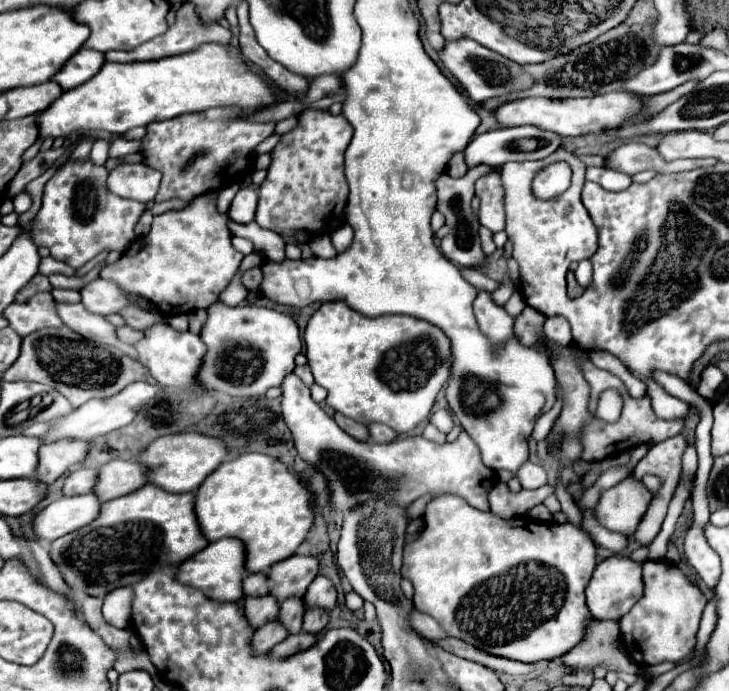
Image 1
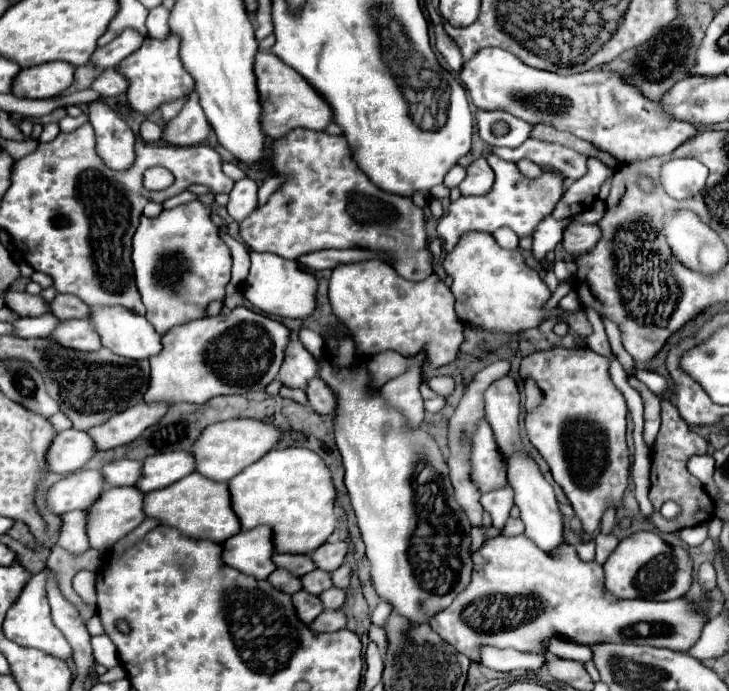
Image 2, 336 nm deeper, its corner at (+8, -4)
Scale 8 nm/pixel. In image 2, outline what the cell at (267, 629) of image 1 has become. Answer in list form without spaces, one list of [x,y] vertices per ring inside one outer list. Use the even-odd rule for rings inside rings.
[[[300,590],[292,596],[292,602],[296,606],[296,612],[298,612],[298,618],[304,622],[304,624],[310,624],[322,610],[322,602],[320,602],[320,596],[314,596],[306,590]]]

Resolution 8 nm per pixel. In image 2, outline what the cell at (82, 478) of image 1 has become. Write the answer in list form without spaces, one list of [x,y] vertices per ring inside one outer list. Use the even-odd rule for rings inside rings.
[[[116,460],[106,464],[104,480],[108,486],[134,486],[142,476],[142,462],[140,460]]]

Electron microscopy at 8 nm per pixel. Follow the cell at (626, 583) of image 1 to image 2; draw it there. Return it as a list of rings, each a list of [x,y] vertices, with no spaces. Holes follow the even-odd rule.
[[[634,532],[624,538],[604,564],[606,586],[618,598],[644,598],[644,600],[676,600],[682,598],[692,586],[692,560],[682,546],[666,544],[654,532]]]

